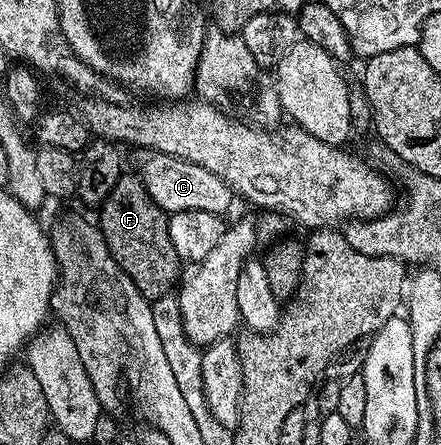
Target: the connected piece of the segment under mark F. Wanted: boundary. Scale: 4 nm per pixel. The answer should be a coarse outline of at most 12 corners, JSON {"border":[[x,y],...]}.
{"border":[[138,176],[98,206],[107,250],[148,299],[168,296],[181,260],[168,214]]}

